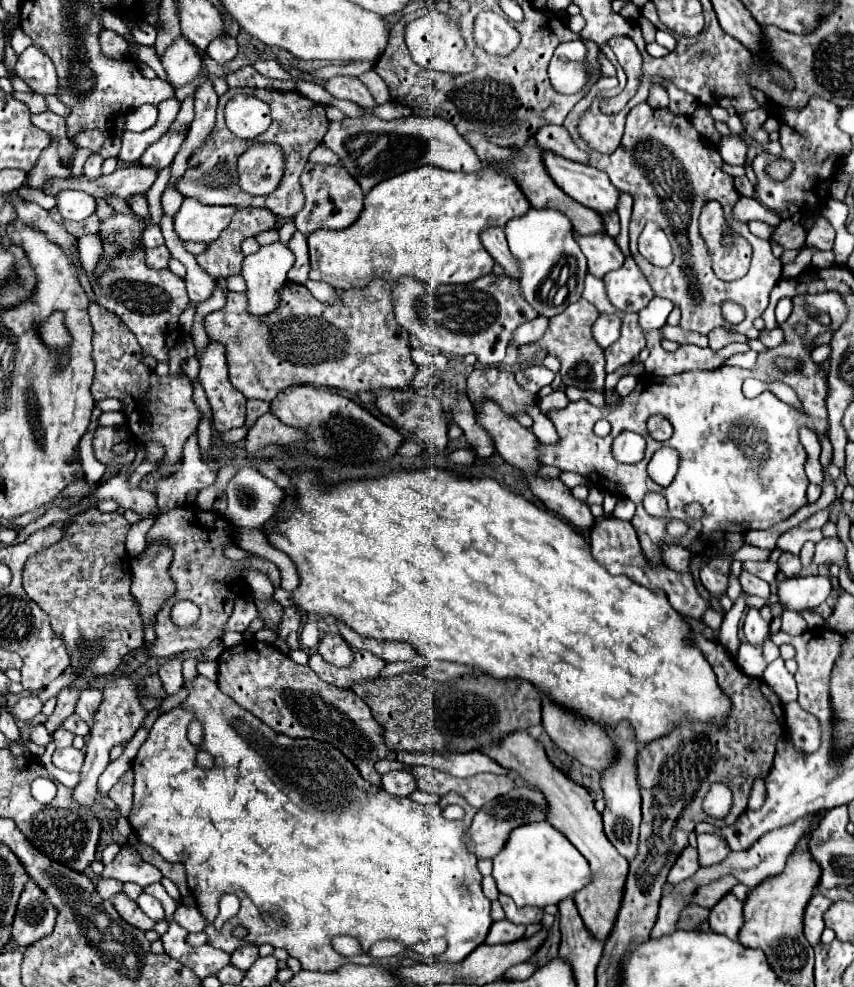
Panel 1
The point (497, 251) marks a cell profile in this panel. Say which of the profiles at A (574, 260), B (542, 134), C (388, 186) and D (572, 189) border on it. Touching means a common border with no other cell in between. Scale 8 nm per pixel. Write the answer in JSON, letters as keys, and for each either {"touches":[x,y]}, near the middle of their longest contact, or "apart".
{"A":{"touches":[510,251]},"B":"apart","C":{"touches":[482,242]},"D":"apart"}

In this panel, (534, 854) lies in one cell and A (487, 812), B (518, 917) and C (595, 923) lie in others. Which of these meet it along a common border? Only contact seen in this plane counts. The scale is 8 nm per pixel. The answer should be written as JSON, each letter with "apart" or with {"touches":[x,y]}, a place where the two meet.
{"A":{"touches":[513,829]},"B":{"touches":[520,906]},"C":{"touches":[577,850]}}

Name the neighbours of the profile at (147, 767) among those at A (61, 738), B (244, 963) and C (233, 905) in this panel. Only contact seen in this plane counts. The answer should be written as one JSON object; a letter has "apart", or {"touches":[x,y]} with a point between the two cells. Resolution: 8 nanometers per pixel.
{"A":"apart","B":{"touches":[242,945]},"C":{"touches":[219,907]}}

